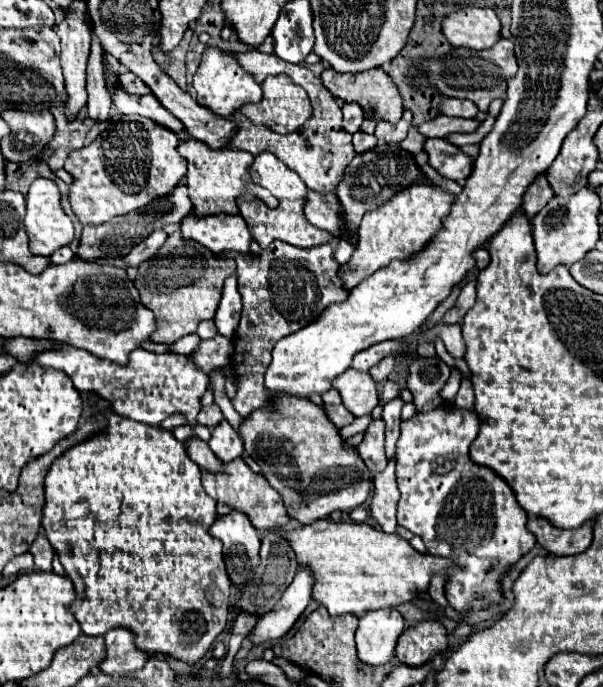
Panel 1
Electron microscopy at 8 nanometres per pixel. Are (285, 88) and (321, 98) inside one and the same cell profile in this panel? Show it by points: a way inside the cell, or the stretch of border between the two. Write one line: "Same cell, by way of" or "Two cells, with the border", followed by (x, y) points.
Two cells, with the border (293, 132), (302, 127), (313, 116), (313, 108), (308, 93), (287, 74), (266, 78), (264, 83), (261, 83)

